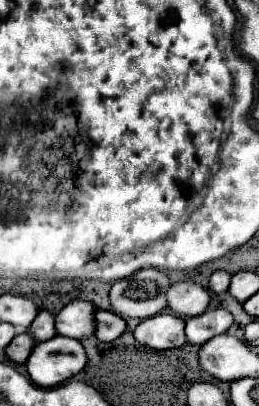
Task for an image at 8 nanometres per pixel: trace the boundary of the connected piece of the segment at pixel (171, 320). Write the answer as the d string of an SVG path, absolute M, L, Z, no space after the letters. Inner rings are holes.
M156 314L134 328L134 338L154 350L180 348L186 344L184 320L174 314Z

